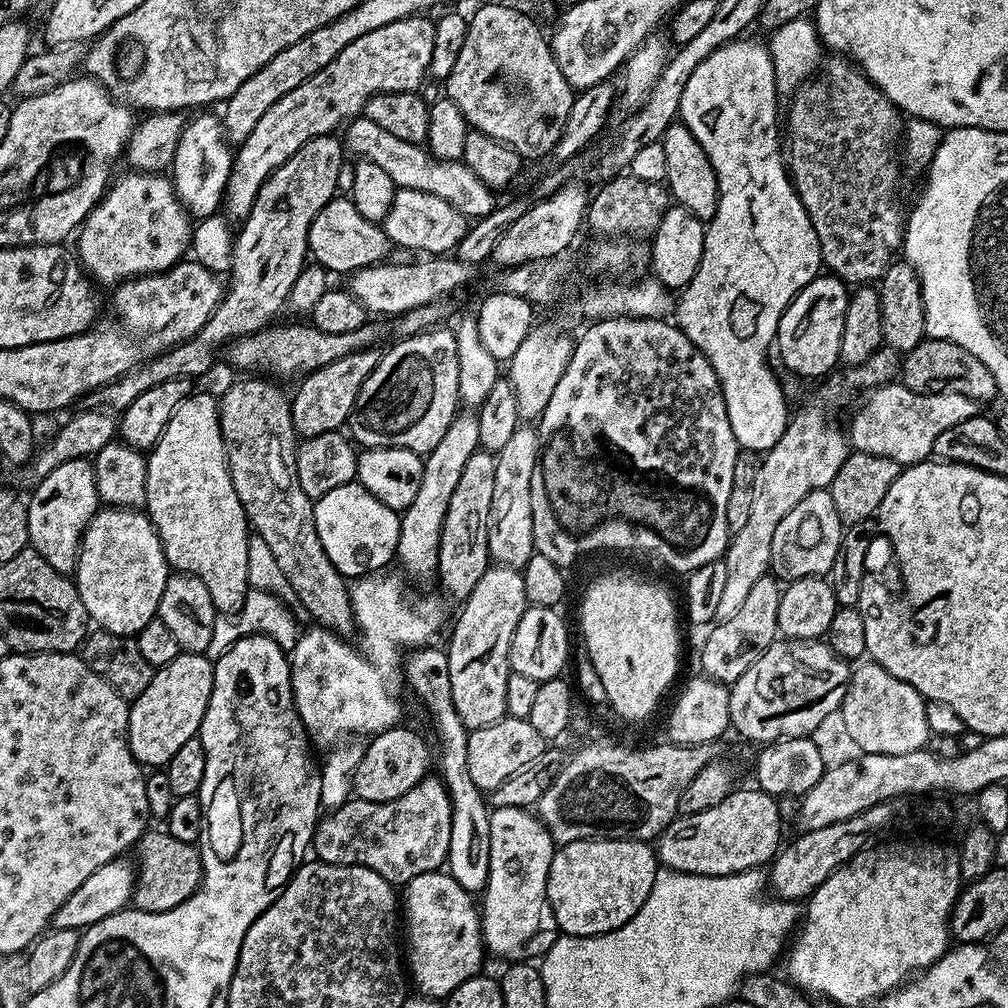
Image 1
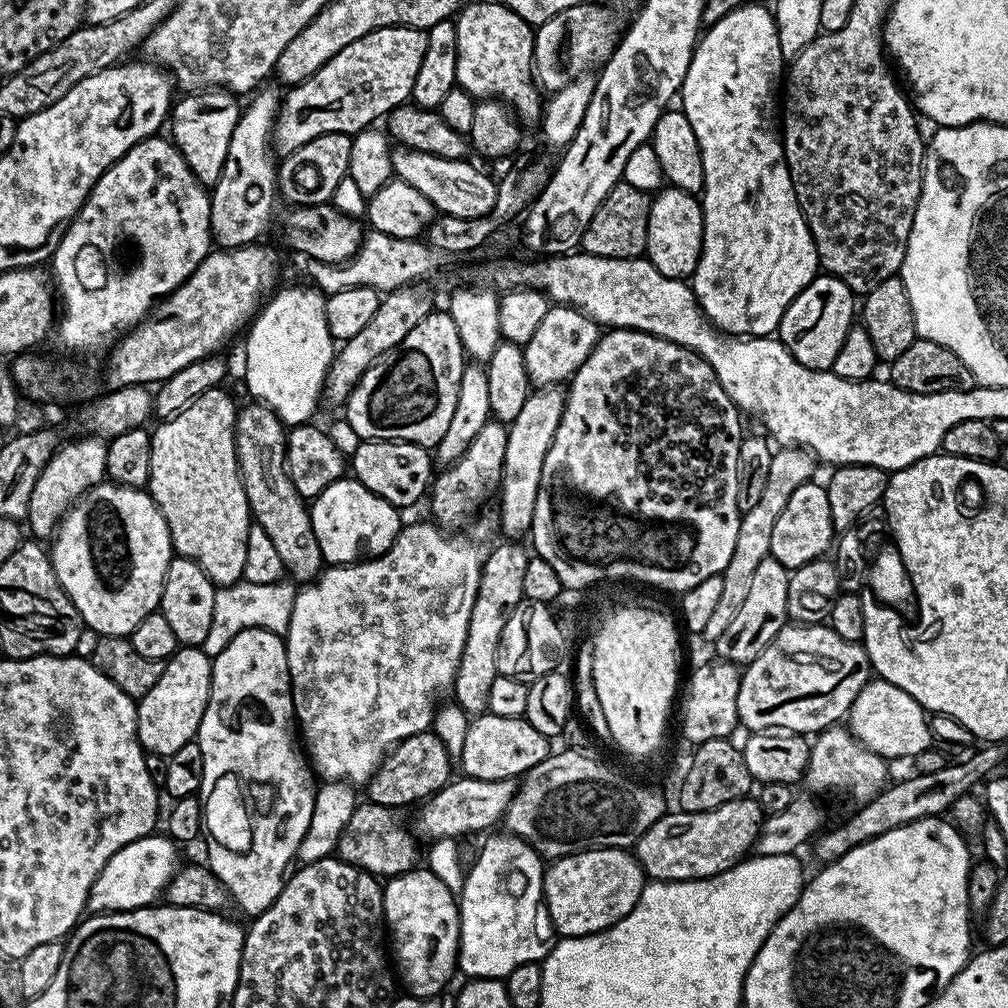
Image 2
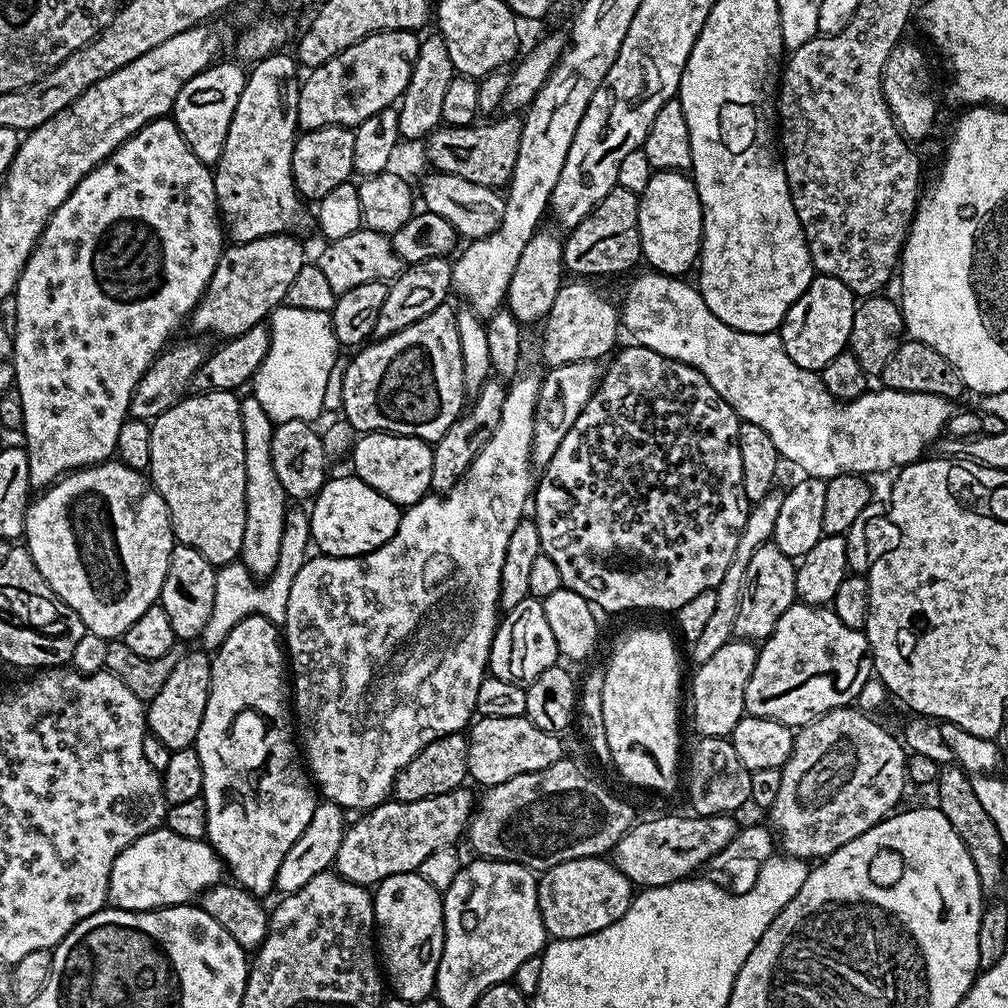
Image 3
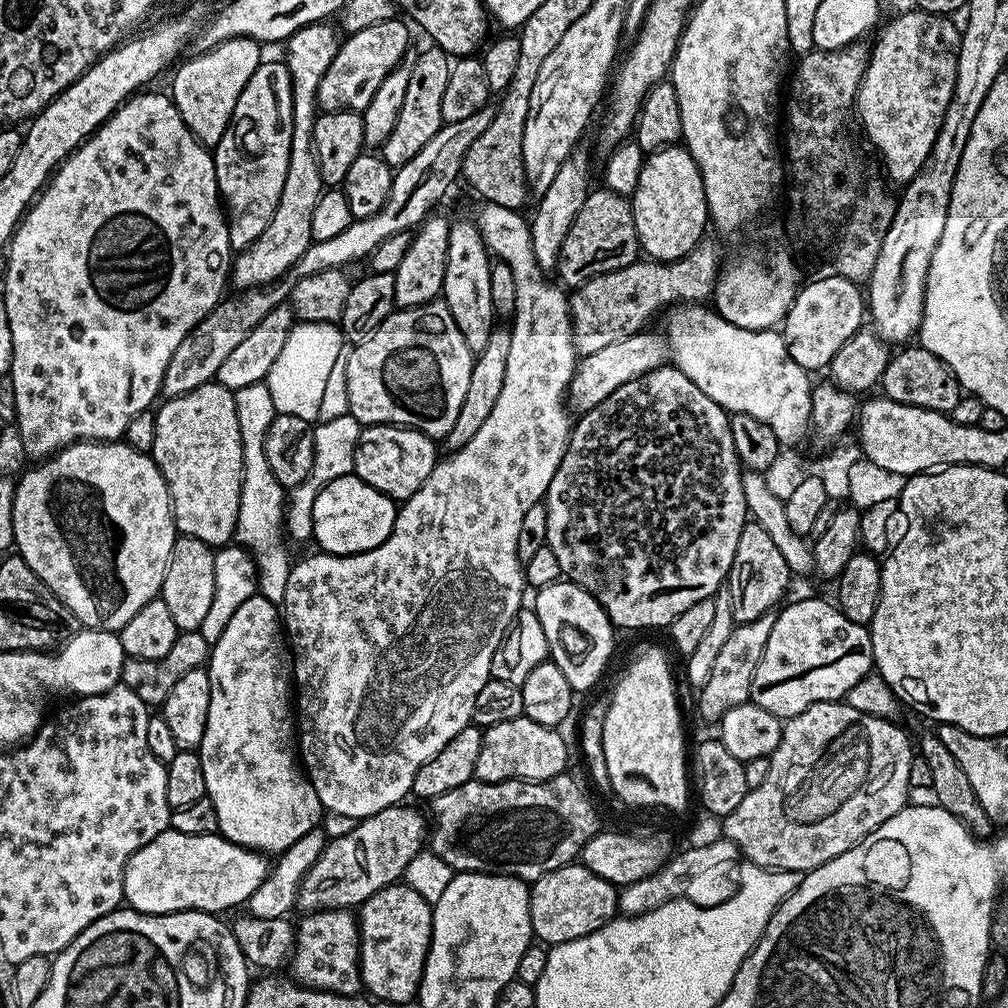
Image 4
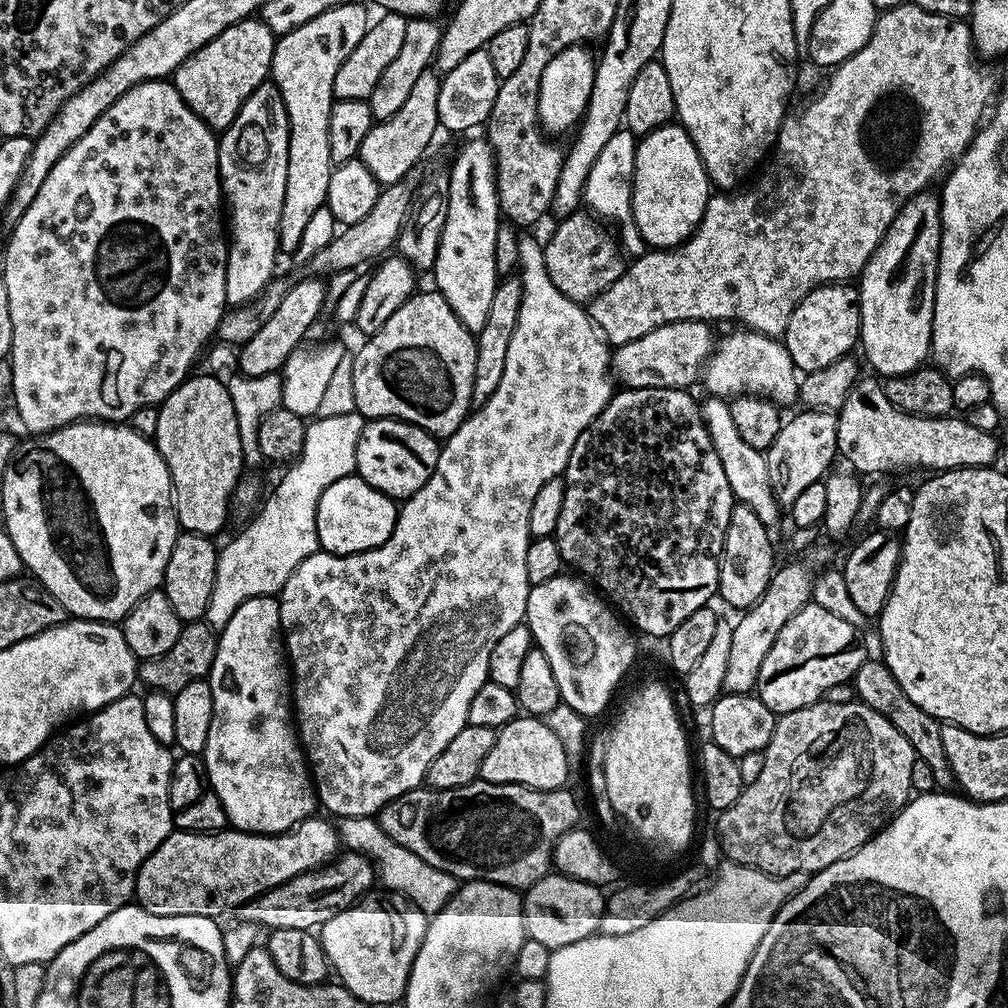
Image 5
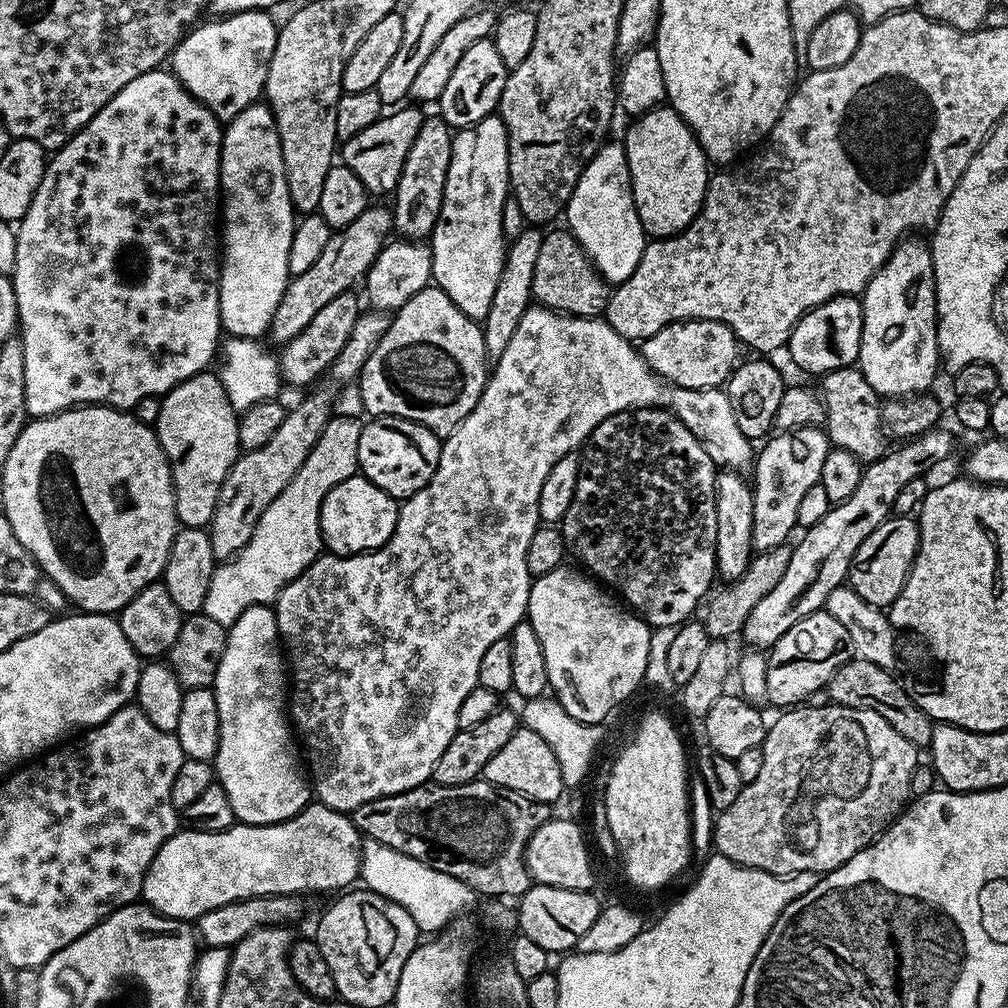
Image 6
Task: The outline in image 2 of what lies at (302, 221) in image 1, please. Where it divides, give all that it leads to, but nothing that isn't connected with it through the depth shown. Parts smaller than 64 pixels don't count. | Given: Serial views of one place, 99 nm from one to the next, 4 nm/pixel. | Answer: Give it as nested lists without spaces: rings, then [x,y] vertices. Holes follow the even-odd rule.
[[[349,133],[322,134],[283,157],[278,164],[279,195],[283,199],[285,196],[292,206],[329,203],[334,190],[338,190],[338,182],[342,182],[342,178],[348,174],[351,145],[352,136]]]

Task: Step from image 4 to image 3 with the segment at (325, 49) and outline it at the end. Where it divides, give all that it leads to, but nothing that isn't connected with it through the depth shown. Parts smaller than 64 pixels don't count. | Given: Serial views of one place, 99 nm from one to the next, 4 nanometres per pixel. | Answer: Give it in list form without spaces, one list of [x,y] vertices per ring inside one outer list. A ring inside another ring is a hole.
[[[277,234],[225,247],[204,295],[191,314],[193,330],[231,338],[241,336],[256,324],[264,324],[273,310],[284,304],[287,290],[306,263],[304,248],[296,240],[299,239],[292,234]]]

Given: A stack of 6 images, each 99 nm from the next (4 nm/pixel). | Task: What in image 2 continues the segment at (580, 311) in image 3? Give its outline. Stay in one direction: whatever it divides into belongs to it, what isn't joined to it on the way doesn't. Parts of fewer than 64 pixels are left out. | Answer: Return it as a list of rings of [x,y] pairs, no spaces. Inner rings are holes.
[[[566,304],[549,307],[546,318],[542,318],[538,330],[534,330],[534,338],[523,345],[526,374],[530,382],[536,388],[550,388],[571,381],[572,375],[579,370],[582,362],[586,362],[590,350],[594,350],[601,335],[601,325],[576,308],[570,308]]]

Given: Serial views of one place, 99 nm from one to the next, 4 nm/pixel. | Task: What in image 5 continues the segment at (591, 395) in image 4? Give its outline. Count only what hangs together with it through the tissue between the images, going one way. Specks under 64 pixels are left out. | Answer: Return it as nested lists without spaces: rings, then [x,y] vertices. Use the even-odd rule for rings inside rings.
[[[679,320],[673,324],[663,324],[650,334],[642,334],[634,342],[619,345],[611,353],[610,371],[617,381],[621,380],[624,388],[682,388],[691,389],[692,383],[701,379],[702,373],[708,363],[708,357],[714,351],[714,339],[707,323],[703,320]]]

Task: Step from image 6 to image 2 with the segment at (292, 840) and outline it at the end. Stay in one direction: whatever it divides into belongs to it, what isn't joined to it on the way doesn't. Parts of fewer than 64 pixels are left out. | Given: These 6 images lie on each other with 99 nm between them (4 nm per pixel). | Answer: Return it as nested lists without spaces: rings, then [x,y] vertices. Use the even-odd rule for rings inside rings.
[[[167,835],[143,836],[130,846],[122,846],[104,869],[98,874],[94,886],[90,886],[87,911],[92,914],[105,912],[132,912],[136,908],[146,908],[157,903],[167,889],[172,876],[178,870],[176,848]]]

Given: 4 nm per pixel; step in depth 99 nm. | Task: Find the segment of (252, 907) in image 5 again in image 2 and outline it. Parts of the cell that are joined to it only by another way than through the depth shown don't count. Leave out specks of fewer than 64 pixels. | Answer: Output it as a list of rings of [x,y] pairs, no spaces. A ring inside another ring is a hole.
[[[465,776],[453,779],[419,807],[420,828],[432,840],[456,840],[464,834],[484,830],[503,819],[517,787],[517,779],[470,779]]]

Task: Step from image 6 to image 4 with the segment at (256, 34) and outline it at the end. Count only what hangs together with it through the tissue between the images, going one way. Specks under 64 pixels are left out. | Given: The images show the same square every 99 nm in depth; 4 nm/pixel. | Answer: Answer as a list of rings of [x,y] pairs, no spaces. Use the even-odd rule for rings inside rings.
[[[234,38],[230,42],[222,42],[218,46],[214,46],[209,52],[193,55],[193,60],[186,61],[184,65],[181,63],[175,69],[175,71],[177,70],[176,77],[173,78],[172,89],[170,89],[172,101],[178,106],[178,114],[182,114],[182,122],[186,122],[190,134],[194,134],[194,138],[198,138],[198,142],[205,148],[215,149],[216,144],[222,142],[222,134],[226,134],[228,124],[232,121],[234,106],[238,102],[246,82],[250,82],[250,74],[254,74],[256,67],[262,63],[260,52],[262,52],[261,45],[257,44],[255,40]]]

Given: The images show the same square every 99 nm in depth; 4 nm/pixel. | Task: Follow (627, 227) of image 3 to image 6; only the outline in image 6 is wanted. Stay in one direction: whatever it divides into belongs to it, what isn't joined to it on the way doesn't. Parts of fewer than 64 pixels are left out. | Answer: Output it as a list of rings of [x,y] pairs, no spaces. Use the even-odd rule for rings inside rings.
[[[563,227],[555,228],[545,231],[542,238],[542,247],[534,265],[533,301],[541,308],[549,308],[566,316],[603,317],[608,311],[608,281],[596,271],[571,232]]]

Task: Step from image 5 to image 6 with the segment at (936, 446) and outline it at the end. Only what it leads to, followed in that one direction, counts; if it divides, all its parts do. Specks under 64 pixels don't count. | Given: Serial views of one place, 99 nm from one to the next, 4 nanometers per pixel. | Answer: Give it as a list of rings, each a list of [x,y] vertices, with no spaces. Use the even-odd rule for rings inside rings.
[[[859,367],[839,368],[833,372],[823,373],[821,384],[818,384],[824,401],[826,431],[829,441],[835,447],[854,454],[861,462],[871,462],[884,455],[886,451],[886,433],[884,422],[880,419],[882,397],[876,393],[874,386],[866,382]]]

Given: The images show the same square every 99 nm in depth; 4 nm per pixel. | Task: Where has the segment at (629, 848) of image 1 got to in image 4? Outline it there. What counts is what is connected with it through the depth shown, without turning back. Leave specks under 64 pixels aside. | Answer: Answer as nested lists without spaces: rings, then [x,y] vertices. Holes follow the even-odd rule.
[[[583,862],[563,864],[558,870],[550,870],[542,878],[531,881],[528,897],[532,935],[545,946],[594,934],[594,930],[607,924],[618,912],[617,885],[598,878]]]

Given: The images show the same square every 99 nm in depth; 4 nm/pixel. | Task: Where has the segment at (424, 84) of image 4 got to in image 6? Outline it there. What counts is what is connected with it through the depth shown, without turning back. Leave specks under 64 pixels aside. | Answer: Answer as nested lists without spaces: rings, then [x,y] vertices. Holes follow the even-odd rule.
[[[416,106],[404,107],[397,107],[381,115],[380,119],[366,126],[366,130],[358,130],[354,138],[343,141],[342,162],[347,168],[354,170],[354,174],[358,174],[358,180],[369,194],[395,193],[398,178],[402,174],[402,166],[410,154],[410,146],[414,146],[414,138],[418,138],[418,130],[422,130],[426,119],[425,113],[420,113],[423,111]]]

